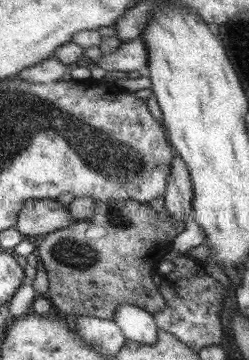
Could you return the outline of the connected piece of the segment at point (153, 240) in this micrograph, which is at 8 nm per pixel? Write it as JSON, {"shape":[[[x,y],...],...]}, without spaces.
{"shape":[[[109,200],[97,203],[93,215],[87,220],[79,220],[70,226],[48,233],[44,240],[39,240],[37,252],[39,261],[47,271],[49,290],[44,298],[49,299],[55,308],[55,314],[69,316],[89,316],[113,321],[117,303],[133,303],[144,308],[154,316],[165,309],[165,298],[155,289],[153,273],[163,255],[173,251],[173,241],[177,233],[185,229],[185,222],[177,221],[164,207],[157,213],[148,203],[131,200]]]}

